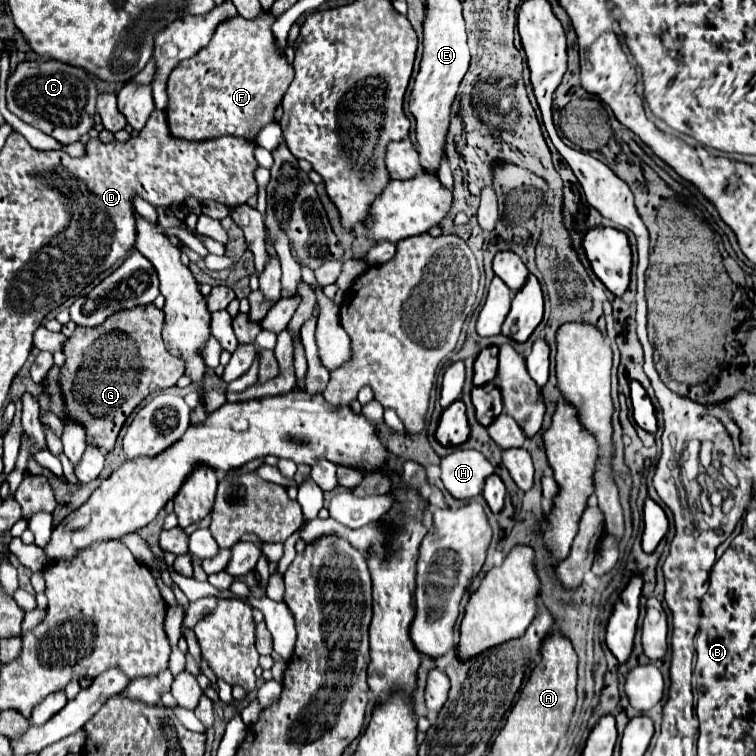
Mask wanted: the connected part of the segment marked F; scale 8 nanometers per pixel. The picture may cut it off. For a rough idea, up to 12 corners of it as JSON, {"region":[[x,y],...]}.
{"region":[[270,12],[168,78],[170,134],[254,140],[294,70]]}

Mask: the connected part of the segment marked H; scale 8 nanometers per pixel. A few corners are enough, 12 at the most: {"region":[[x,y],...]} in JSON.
{"region":[[478,450],[442,458],[440,480],[458,500],[482,492],[494,474]]}

